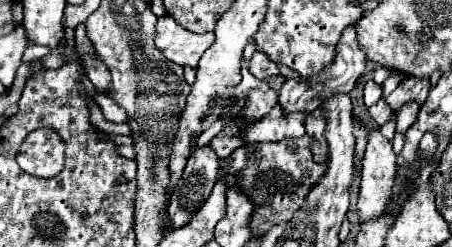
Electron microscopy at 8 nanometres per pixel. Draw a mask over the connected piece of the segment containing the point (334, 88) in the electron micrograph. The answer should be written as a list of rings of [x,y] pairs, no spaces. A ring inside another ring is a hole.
[[[354,25],[344,29],[338,45],[336,45],[336,59],[334,65],[324,69],[322,73],[306,79],[306,81],[296,81],[296,79],[288,79],[280,91],[280,105],[284,109],[284,113],[292,113],[292,111],[314,111],[322,99],[326,99],[328,95],[334,93],[350,93],[352,87],[356,85],[358,77],[362,75],[366,67],[366,55],[360,49],[358,41],[356,41],[356,33],[354,33]]]

